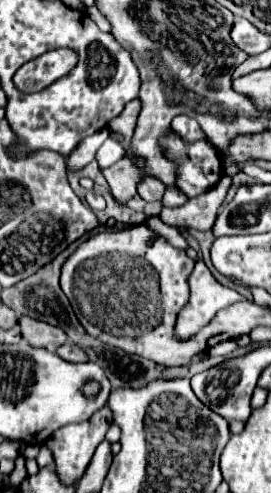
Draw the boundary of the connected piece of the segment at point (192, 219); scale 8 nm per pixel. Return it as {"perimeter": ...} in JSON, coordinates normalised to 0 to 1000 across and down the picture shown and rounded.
{"perimeter":[[[819,355],[819,363],[768,391],[731,396],[664,420],[598,420],[590,444],[635,460],[768,469],[804,436],[804,424],[834,404],[849,375],[856,375],[856,363],[841,355]]]}

